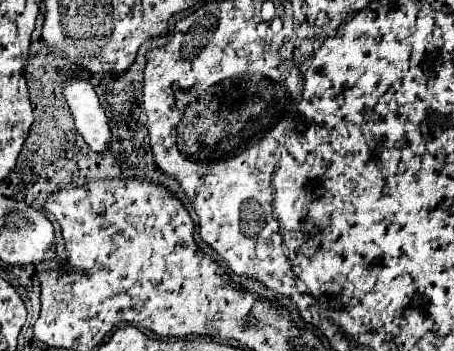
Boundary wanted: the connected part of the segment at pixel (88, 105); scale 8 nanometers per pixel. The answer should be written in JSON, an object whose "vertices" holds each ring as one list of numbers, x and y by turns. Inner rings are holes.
{"vertices":[[67,78,63,94,79,134,85,138,93,152,105,154,111,146,111,128,93,86,81,78]]}

